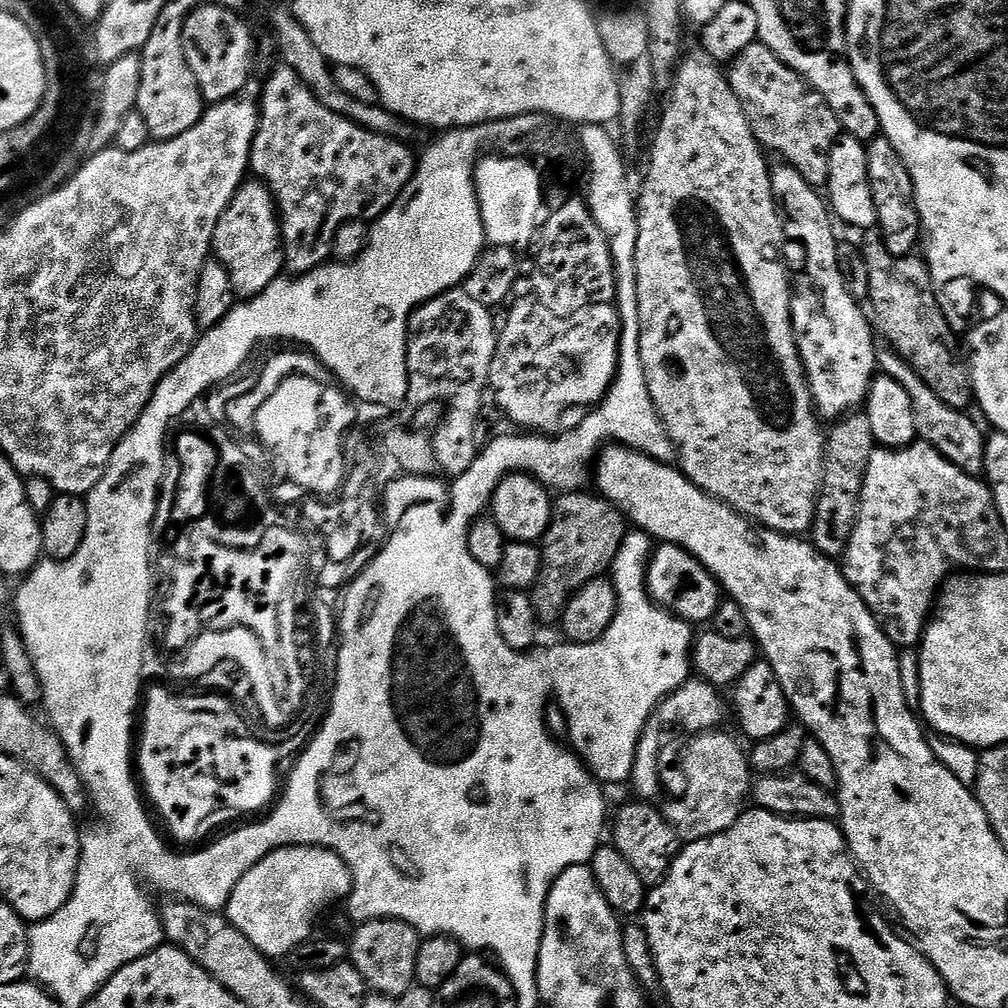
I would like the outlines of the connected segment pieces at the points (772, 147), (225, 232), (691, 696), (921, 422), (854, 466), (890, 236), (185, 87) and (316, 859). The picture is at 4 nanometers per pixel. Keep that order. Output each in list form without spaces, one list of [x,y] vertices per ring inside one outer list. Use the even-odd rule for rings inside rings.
[[[759,42],[748,44],[738,53],[727,65],[726,75],[728,85],[734,90],[746,114],[750,130],[760,143],[760,147],[769,153],[777,152],[780,155],[777,157],[783,163],[794,166],[794,170],[798,170],[798,174],[802,174],[802,178],[806,178],[806,182],[810,182],[813,188],[823,189],[830,174],[830,150],[836,139],[842,135],[838,114],[830,110],[826,98],[822,98],[822,94],[818,94],[818,90],[812,88],[799,72],[793,70],[786,62],[782,62],[778,54],[774,54],[774,50]]]
[[[245,182],[240,185],[226,206],[222,218],[218,218],[212,239],[212,252],[215,259],[226,266],[226,274],[230,274],[230,282],[241,301],[262,294],[266,286],[281,279],[280,272],[285,271],[285,266],[284,244],[280,241],[280,218],[272,191],[265,184]]]
[[[689,678],[685,684],[675,688],[644,722],[640,739],[636,742],[634,766],[630,773],[630,785],[637,792],[639,799],[652,802],[660,792],[660,751],[667,746],[668,740],[675,738],[679,732],[699,734],[715,729],[724,716],[724,704],[720,701],[721,693],[713,684],[699,678]]]
[[[877,347],[876,362],[883,375],[894,378],[894,382],[898,382],[902,386],[902,390],[906,390],[906,394],[910,394],[910,402],[914,406],[914,426],[917,437],[923,443],[938,449],[942,458],[946,458],[951,464],[958,466],[958,470],[971,476],[983,477],[986,432],[983,432],[968,417],[969,413],[954,406],[946,406],[946,402],[942,402],[942,398],[938,398],[938,394],[934,394],[934,390],[930,390],[930,386],[926,386],[926,382],[922,382],[922,378],[918,378],[916,371],[892,348]]]
[[[856,410],[831,425],[824,441],[824,476],[810,529],[812,543],[829,559],[839,559],[845,550],[859,512],[864,472],[878,445],[867,411]],[[832,428],[832,432],[831,432]]]
[[[882,134],[867,141],[868,173],[870,190],[874,194],[874,206],[878,210],[879,239],[883,240],[886,250],[895,256],[911,256],[917,251],[922,240],[920,215],[916,205],[916,187],[906,170],[906,162],[894,150],[894,146]]]
[[[179,30],[172,32],[172,37],[165,44],[156,44],[157,42],[147,43],[139,52],[140,65],[142,66],[142,78],[138,82],[138,98],[136,99],[135,111],[142,114],[146,121],[146,130],[153,141],[173,140],[186,130],[190,130],[199,121],[206,111],[206,101],[204,95],[200,93],[198,82],[186,62],[184,53],[184,43],[182,34]]]
[[[275,848],[234,886],[226,915],[259,952],[269,958],[284,958],[294,946],[312,939],[327,904],[347,901],[352,881],[346,862],[329,848]]]

